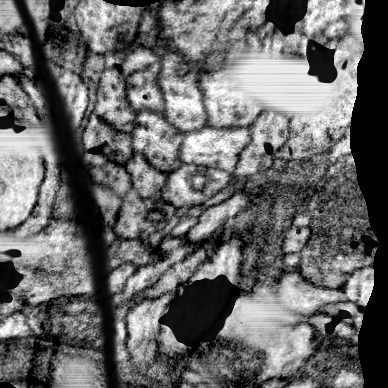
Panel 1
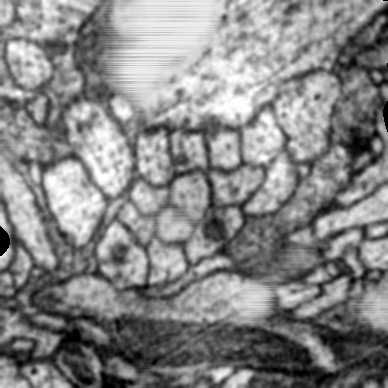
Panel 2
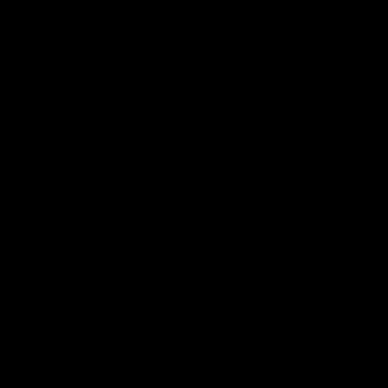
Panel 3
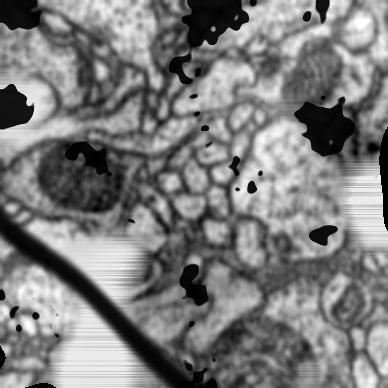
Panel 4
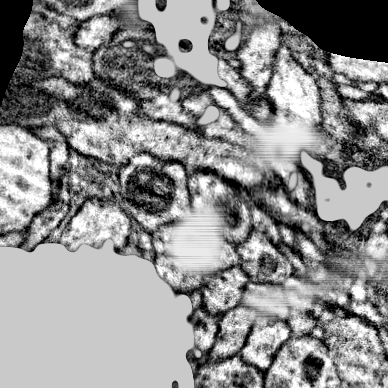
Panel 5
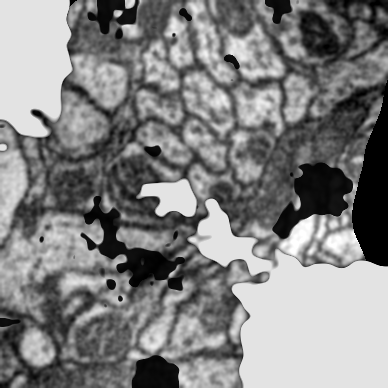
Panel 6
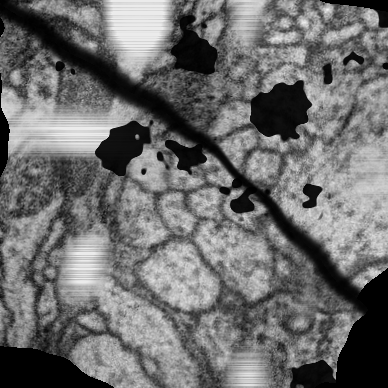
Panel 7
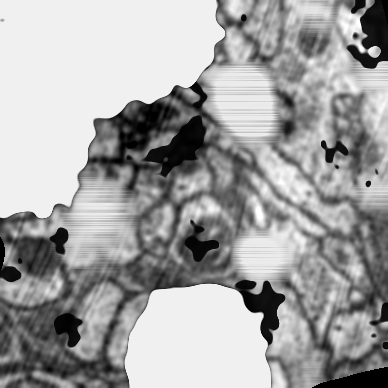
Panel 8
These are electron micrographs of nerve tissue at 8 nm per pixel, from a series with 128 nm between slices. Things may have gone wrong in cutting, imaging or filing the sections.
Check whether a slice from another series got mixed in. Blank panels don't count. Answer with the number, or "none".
4

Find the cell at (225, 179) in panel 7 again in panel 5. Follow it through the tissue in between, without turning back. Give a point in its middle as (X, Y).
(222, 293)

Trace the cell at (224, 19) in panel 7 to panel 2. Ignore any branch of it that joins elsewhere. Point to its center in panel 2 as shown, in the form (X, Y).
(305, 238)

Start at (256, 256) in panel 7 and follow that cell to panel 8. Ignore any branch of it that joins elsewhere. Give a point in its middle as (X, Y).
(90, 325)

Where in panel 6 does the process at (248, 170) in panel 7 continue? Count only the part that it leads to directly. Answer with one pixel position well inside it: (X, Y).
(205, 39)

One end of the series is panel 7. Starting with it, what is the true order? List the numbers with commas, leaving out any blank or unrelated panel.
7, 2, 5, 1, 6, 8

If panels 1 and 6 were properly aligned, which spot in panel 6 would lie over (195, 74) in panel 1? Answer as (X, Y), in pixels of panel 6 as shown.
(218, 40)

